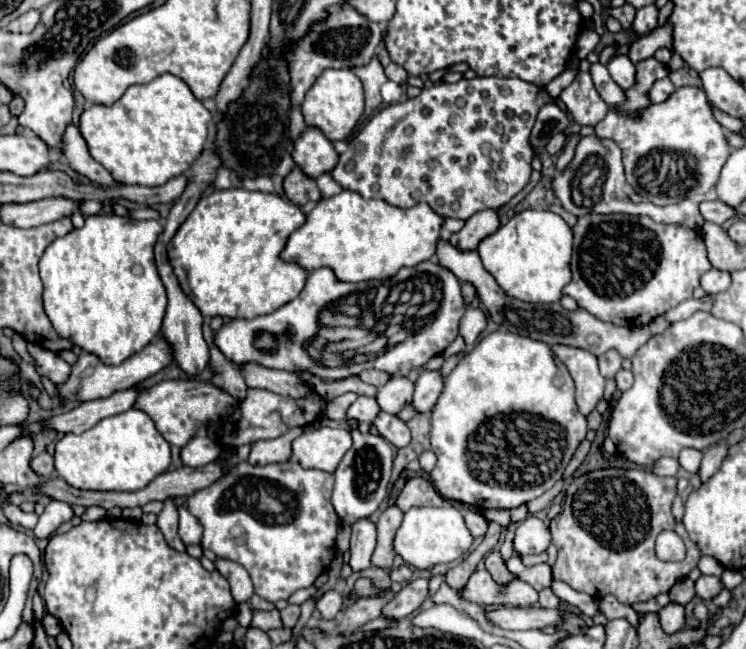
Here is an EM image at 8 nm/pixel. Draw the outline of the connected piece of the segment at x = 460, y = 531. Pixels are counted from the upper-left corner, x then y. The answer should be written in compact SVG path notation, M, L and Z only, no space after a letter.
M444 504L440 508L412 508L412 510L408 510L404 516L404 522L398 528L396 538L394 538L396 554L402 556L406 564L410 564L418 570L428 570L436 564L454 562L454 560L462 558L470 550L472 544L474 544L474 536L464 526L462 512L452 504Z

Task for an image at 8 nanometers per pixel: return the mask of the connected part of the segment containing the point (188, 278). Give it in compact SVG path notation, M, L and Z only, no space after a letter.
M244 188L214 190L198 202L186 222L178 228L168 246L168 258L180 282L180 288L204 318L256 318L278 310L302 292L308 272L300 264L284 262L280 258L280 252L284 250L288 236L304 222L306 216L300 206L288 202L278 194L250 192Z

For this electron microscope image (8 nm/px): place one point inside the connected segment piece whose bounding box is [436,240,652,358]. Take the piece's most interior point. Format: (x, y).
(550, 323)

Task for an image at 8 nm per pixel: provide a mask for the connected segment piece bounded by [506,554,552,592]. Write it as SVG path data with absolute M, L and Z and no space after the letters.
M514 554L508 562L506 562L506 568L522 582L528 582L535 590L544 590L552 584L552 572L550 572L550 566L547 563L542 563L535 566L524 566L520 556Z

